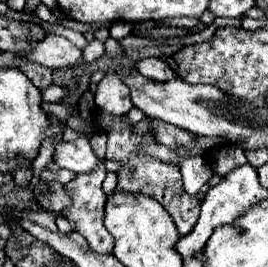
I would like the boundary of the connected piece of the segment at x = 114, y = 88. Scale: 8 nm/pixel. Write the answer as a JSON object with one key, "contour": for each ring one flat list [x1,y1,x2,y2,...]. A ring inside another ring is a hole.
{"contour":[[108,72,96,90,96,106,110,116,126,116,132,110,130,90,120,80,118,72]]}

